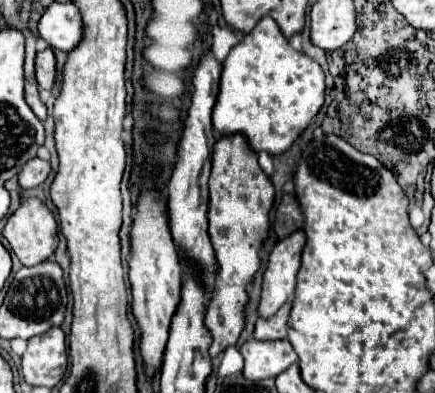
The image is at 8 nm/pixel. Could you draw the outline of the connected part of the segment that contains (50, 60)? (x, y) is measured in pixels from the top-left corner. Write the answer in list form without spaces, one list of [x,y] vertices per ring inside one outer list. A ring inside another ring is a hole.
[[[48,47],[46,51],[38,53],[38,85],[42,89],[52,89],[54,79],[56,79],[56,57]]]

